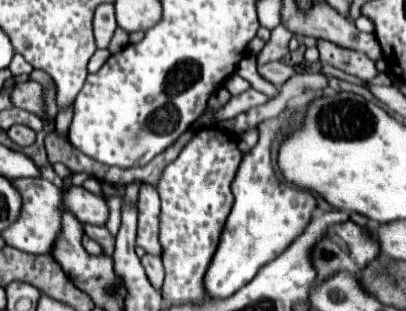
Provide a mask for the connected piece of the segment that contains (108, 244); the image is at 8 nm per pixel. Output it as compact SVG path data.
M84 224L84 232L102 246L102 254L106 256L112 256L114 254L114 242L116 238L104 228L104 226L90 226L90 224Z

